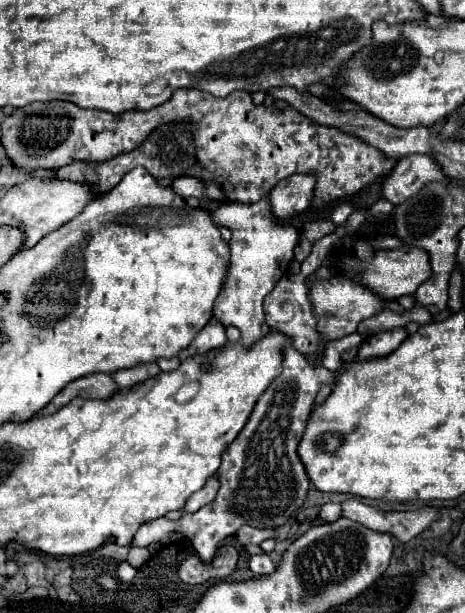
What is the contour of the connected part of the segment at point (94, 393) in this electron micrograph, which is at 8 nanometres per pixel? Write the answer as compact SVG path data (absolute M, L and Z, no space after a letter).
M92 373L92 375L80 377L72 383L68 383L44 409L40 409L36 413L36 417L56 413L66 403L70 403L76 395L82 395L82 397L88 397L88 399L108 399L116 389L118 387L114 385L114 381L106 373Z

